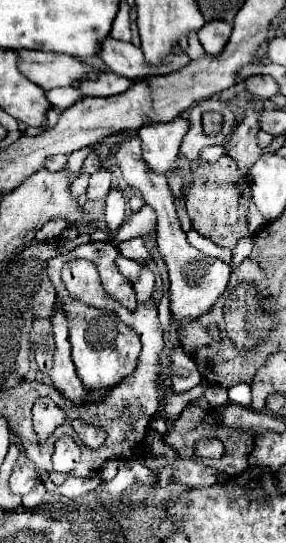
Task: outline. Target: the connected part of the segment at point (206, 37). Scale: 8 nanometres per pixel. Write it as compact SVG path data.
M212 21L206 23L200 31L198 31L198 39L202 43L202 47L206 49L208 55L216 55L224 49L224 45L228 43L232 33L232 25L224 23L224 21Z

